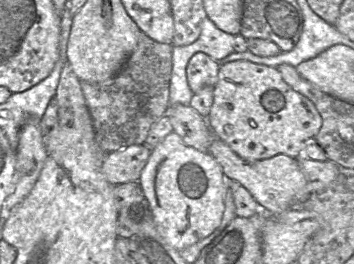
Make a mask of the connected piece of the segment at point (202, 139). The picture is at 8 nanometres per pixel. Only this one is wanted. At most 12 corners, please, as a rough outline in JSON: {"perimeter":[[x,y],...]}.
{"perimeter":[[170,105],[166,114],[185,145],[208,153],[213,133],[189,105]]}

